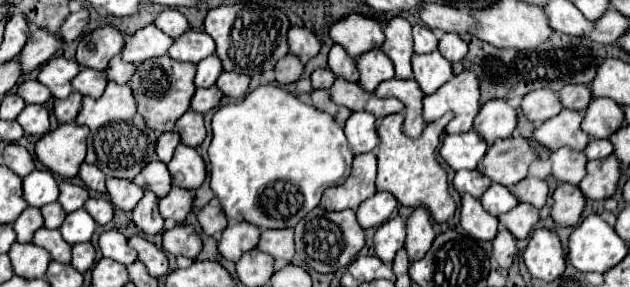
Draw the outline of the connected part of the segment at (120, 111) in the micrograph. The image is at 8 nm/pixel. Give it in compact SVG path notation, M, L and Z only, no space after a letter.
M109 81L105 93L99 99L85 97L75 123L87 125L91 129L89 139L87 139L85 163L97 165L107 177L133 179L147 163L157 159L155 145L161 133L145 125L143 117L137 111L137 101L129 85L119 85L115 81Z

